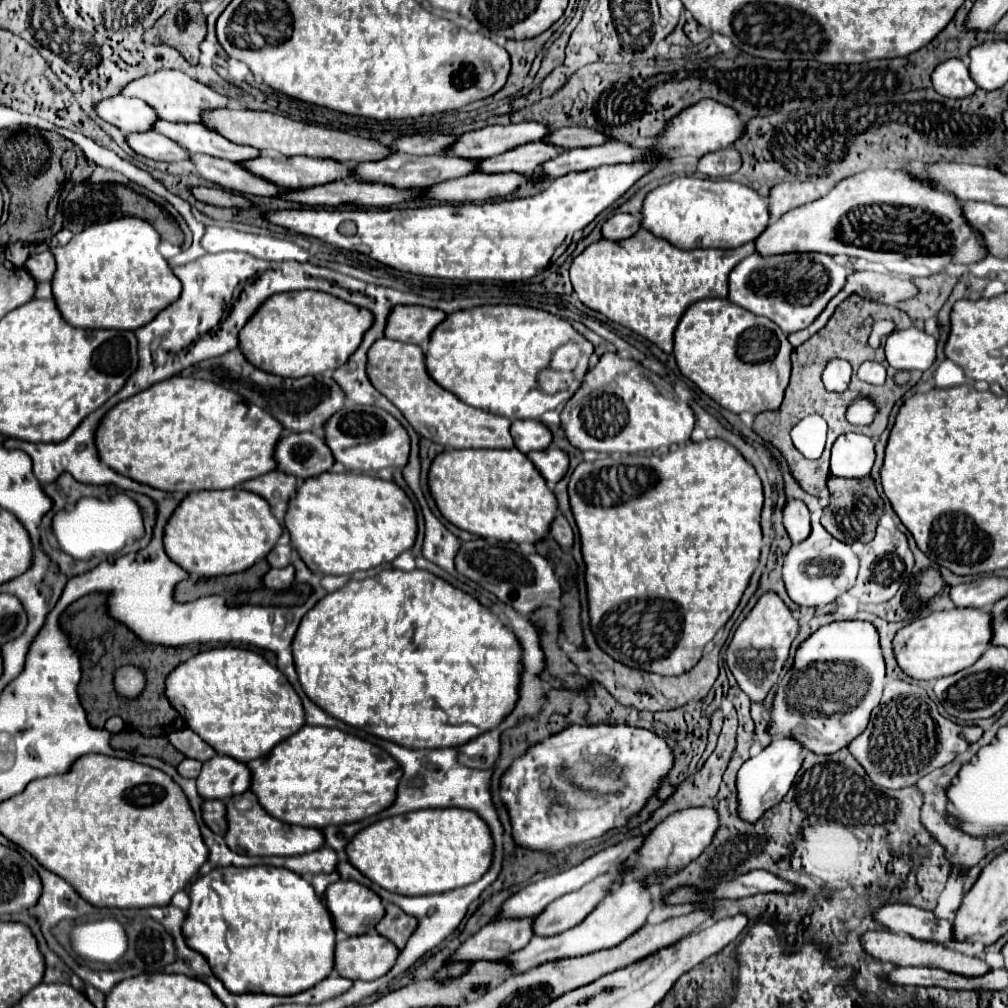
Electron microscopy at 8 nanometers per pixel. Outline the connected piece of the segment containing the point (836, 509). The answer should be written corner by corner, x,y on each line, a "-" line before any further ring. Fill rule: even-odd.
835,477
835,483
831,483
833,487
829,487
831,493
831,503
827,507
827,515
821,517
821,525
839,541
845,543
853,543
857,539
861,539
863,543
871,541
871,537
875,537
875,527
877,521
883,513
883,499
879,497
879,493
875,491
875,483
871,477
863,477
863,479
841,479
-
825,517
853,517
853,523
825,523

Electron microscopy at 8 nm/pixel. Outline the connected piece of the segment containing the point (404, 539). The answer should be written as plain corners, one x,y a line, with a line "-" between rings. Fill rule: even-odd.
335,459
333,467
327,473
307,479
291,499
289,511
285,515
285,525
291,533
295,549
313,573
353,575
355,571
367,571
383,563
391,563
397,555
413,547
417,537
417,511
413,501
395,481
383,481
375,476
375,472
347,469

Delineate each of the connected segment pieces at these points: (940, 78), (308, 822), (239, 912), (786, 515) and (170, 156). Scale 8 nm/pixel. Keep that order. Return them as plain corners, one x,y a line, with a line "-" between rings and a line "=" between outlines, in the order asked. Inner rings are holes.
949,59
937,65
931,77
933,77
933,89
943,97
963,99
971,97
971,93
975,93
977,89
975,81
969,75
967,65
961,59
=
309,725
299,729
299,733
291,735
287,741
281,741
267,757
251,761
247,767
253,773
251,791
259,797
267,813
271,813
273,817
279,817
285,823
315,827
315,829
325,829
329,825
357,823
391,807
395,803
399,777
403,775
403,769
399,769
399,763
377,745
357,735
343,733
339,729
309,727
=
217,867
191,885
191,907
183,923
187,945
207,957
211,971
231,993
271,993
295,995
311,989
335,971
337,929
327,905
317,897
313,885
299,873
279,867
=
789,499
783,509
783,525
793,543
805,541
811,535
811,521
809,521
807,505
801,501
=
133,133
127,135
127,141
131,145
131,149
143,157
155,159
155,161
189,161
191,153
187,153
187,149
183,149
181,145
175,145
175,141
171,141
169,137
163,137
161,133

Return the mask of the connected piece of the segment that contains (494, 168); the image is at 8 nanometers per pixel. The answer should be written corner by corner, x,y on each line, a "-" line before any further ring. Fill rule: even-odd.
537,141
537,143
527,143
519,145
507,153
501,153
497,157
483,159
479,163
479,171
483,173
535,173
545,161
551,157
557,157
563,149
551,145
549,141

